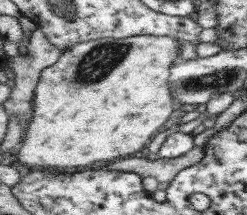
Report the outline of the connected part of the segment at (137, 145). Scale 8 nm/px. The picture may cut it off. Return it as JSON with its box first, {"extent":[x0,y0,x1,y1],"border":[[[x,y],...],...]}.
{"extent":[16,35,180,173],"border":[[[137,35],[126,39],[105,38],[85,41],[66,50],[54,65],[47,67],[41,73],[39,85],[35,91],[35,111],[33,111],[33,118],[24,134],[21,148],[16,151],[16,164],[27,166],[30,170],[63,172],[69,169],[70,173],[74,173],[82,170],[104,169],[106,165],[110,164],[110,161],[121,160],[122,157],[130,157],[134,153],[142,151],[161,132],[160,129],[168,123],[168,119],[174,113],[175,97],[171,87],[171,68],[178,57],[178,45],[180,45],[179,39],[170,36]]]}

